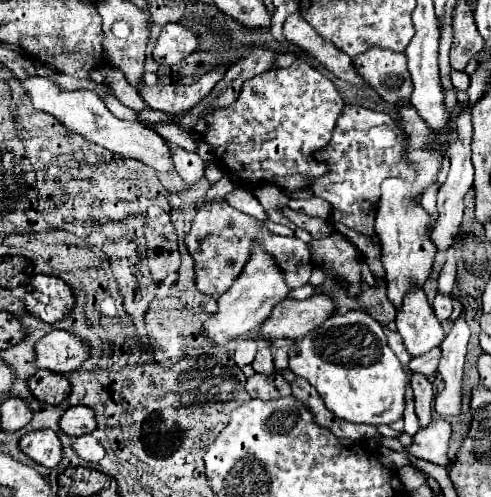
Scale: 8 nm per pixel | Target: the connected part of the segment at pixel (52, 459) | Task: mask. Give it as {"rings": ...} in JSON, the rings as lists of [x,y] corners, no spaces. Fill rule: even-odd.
{"rings":[[[50,428],[24,434],[24,438],[20,440],[20,448],[30,454],[38,464],[48,468],[54,468],[62,462],[62,442],[58,434]]]}

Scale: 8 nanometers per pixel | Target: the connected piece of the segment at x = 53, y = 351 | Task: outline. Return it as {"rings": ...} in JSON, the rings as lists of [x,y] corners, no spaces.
{"rings":[[[52,330],[36,344],[38,368],[52,372],[74,372],[90,358],[90,344],[66,330]]]}

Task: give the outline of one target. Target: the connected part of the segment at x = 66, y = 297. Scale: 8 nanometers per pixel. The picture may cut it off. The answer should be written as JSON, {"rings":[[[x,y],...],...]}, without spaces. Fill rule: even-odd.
{"rings":[[[54,274],[34,276],[26,284],[26,296],[22,300],[26,310],[44,322],[58,322],[66,318],[76,306],[72,286]]]}

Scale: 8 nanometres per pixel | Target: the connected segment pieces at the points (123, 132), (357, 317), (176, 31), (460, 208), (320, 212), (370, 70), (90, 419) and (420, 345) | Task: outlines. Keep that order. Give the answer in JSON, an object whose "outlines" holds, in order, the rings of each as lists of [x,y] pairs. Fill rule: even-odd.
{"outlines":[[[[34,76],[30,80],[24,82],[24,90],[26,94],[32,98],[32,104],[36,110],[48,112],[54,118],[58,118],[68,130],[84,136],[88,142],[100,144],[116,154],[122,156],[130,156],[130,158],[138,158],[142,162],[146,162],[148,166],[152,166],[158,172],[174,172],[174,162],[172,162],[172,150],[168,148],[166,140],[156,134],[154,130],[142,126],[140,122],[126,122],[126,120],[118,120],[108,108],[106,104],[100,100],[98,94],[90,92],[90,90],[74,90],[74,92],[62,92],[58,86],[54,86],[52,80],[48,78],[40,78]]],[[[348,310],[346,314],[334,314],[324,324],[316,326],[310,334],[290,348],[290,370],[296,376],[306,378],[324,400],[326,408],[342,420],[362,422],[362,424],[392,424],[402,418],[404,412],[404,392],[408,386],[408,374],[402,370],[400,360],[388,348],[382,326],[362,310]]],[[[170,22],[162,28],[162,34],[152,54],[160,64],[172,66],[186,58],[190,52],[194,52],[198,44],[200,44],[198,32],[190,30],[180,22]]],[[[464,110],[462,114],[456,116],[456,130],[458,130],[458,138],[456,142],[452,142],[452,146],[448,146],[448,156],[450,156],[450,172],[446,182],[440,186],[438,190],[438,222],[436,222],[436,230],[432,232],[432,240],[436,242],[436,246],[442,250],[446,246],[452,244],[462,214],[464,214],[464,196],[466,192],[472,188],[472,178],[474,178],[474,168],[470,162],[470,138],[472,138],[472,122],[470,122],[470,110]]],[[[310,198],[310,200],[290,200],[288,206],[300,214],[316,216],[322,220],[328,220],[332,214],[332,206],[322,198]]],[[[368,50],[360,58],[352,60],[356,70],[364,76],[366,84],[374,88],[388,102],[408,100],[412,94],[412,80],[406,72],[406,58],[402,52],[392,50]]],[[[72,406],[60,418],[62,432],[78,438],[84,434],[92,434],[96,430],[96,414],[90,406]]],[[[414,286],[404,296],[402,306],[396,310],[396,326],[410,356],[430,352],[446,336],[422,286]]]]}

